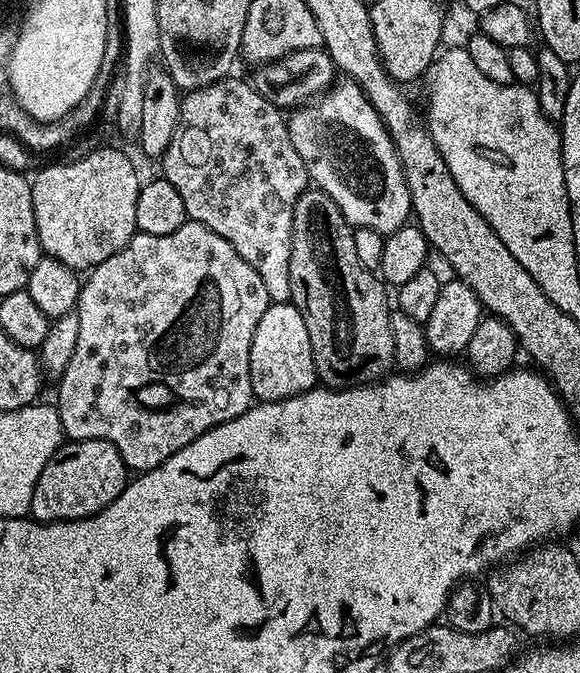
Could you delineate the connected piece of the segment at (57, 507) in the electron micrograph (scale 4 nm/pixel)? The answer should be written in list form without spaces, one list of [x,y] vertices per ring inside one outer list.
[[[104,439],[66,442],[38,476],[31,499],[31,517],[40,523],[52,523],[93,516],[122,492],[127,481],[128,469],[114,444]]]

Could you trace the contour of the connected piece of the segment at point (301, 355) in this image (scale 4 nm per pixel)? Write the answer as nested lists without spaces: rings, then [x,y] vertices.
[[[289,302],[271,303],[266,313],[262,314],[262,319],[258,322],[258,329],[255,330],[254,338],[251,340],[250,378],[253,397],[263,403],[268,403],[311,390],[318,382],[316,370],[318,370],[318,364],[313,359],[310,339],[298,310]]]

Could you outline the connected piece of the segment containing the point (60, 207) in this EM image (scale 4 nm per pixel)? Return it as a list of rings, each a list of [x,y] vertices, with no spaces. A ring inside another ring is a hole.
[[[96,148],[85,154],[81,160],[69,164],[52,164],[30,180],[34,202],[34,222],[38,226],[40,251],[45,257],[52,257],[73,270],[97,268],[110,254],[118,254],[126,242],[135,236],[138,229],[135,211],[138,205],[142,179],[136,173],[132,160],[116,148]]]

